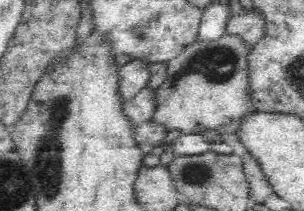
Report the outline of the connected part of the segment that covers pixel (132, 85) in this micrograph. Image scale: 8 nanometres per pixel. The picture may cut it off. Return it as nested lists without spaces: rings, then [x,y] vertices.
[[[131,59],[126,64],[118,67],[116,73],[118,77],[117,93],[120,99],[131,99],[133,95],[137,95],[139,91],[145,88],[149,79],[149,72],[146,71],[148,63],[149,61]]]

